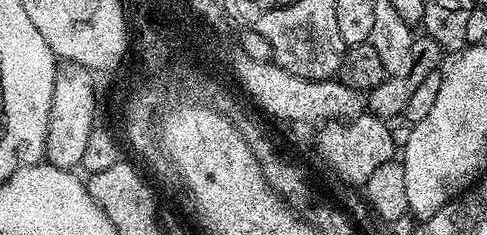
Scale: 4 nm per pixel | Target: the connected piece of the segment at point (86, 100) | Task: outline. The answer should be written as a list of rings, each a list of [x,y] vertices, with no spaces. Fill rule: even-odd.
[[[65,63],[56,73],[54,98],[50,106],[48,133],[44,154],[47,163],[56,168],[76,170],[80,168],[82,154],[86,150],[86,141],[94,127],[92,119],[96,116],[96,88],[92,85],[93,73],[81,64]]]

